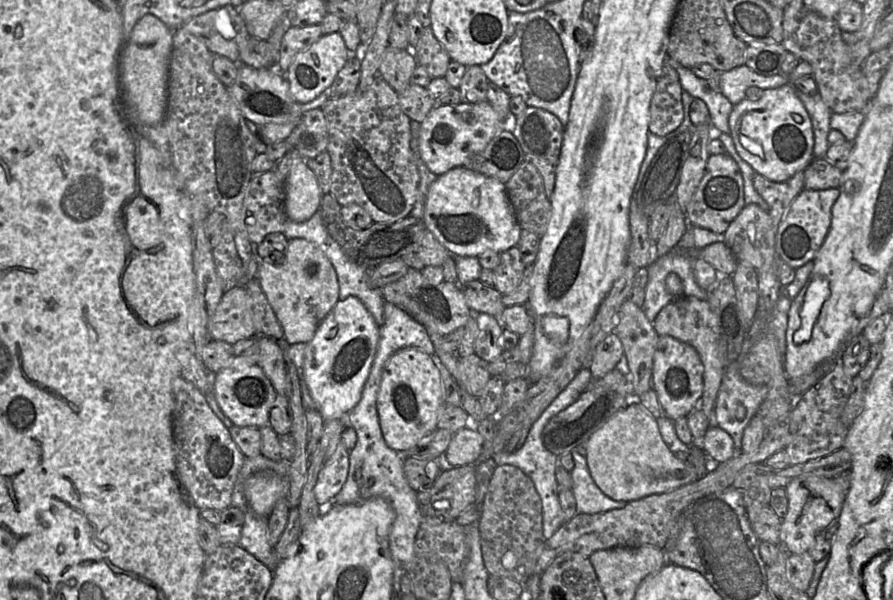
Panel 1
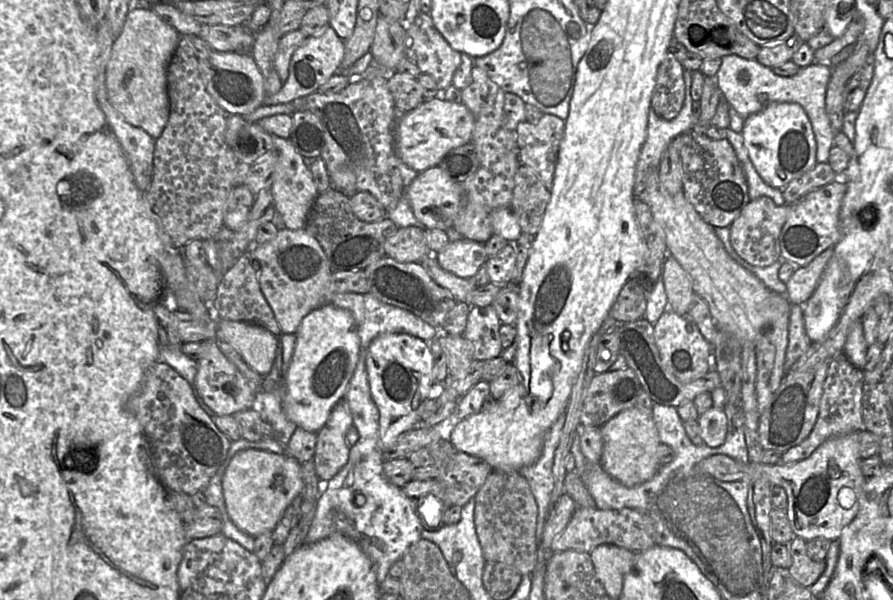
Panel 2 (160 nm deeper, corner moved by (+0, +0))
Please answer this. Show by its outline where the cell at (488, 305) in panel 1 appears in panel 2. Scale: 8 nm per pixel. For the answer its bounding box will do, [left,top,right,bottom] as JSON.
[420,251,477,302]

